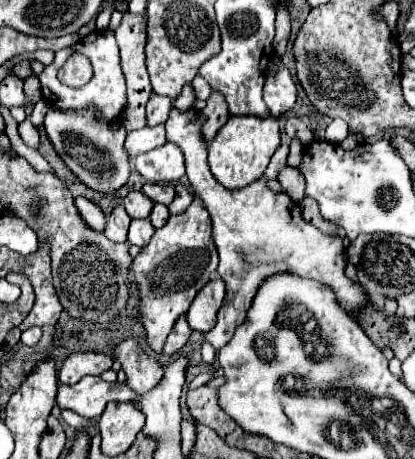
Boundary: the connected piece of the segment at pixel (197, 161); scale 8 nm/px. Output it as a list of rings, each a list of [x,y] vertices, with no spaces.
[[[170,111],[166,121],[168,141],[182,149],[190,185],[210,213],[212,239],[220,255],[218,273],[226,283],[226,299],[218,311],[218,323],[210,333],[204,335],[204,339],[214,347],[224,347],[232,339],[238,323],[246,319],[246,311],[250,309],[254,291],[258,291],[258,283],[262,283],[266,275],[274,275],[278,271],[290,271],[308,279],[318,279],[320,283],[330,283],[338,295],[338,303],[342,303],[342,307],[356,317],[356,311],[368,303],[368,295],[362,291],[362,285],[352,283],[344,275],[347,259],[342,239],[324,235],[312,223],[306,223],[300,217],[298,203],[294,203],[286,193],[274,193],[264,179],[234,191],[222,187],[210,173],[206,161],[206,143],[200,135],[200,129],[202,119],[198,119],[198,111]]]

